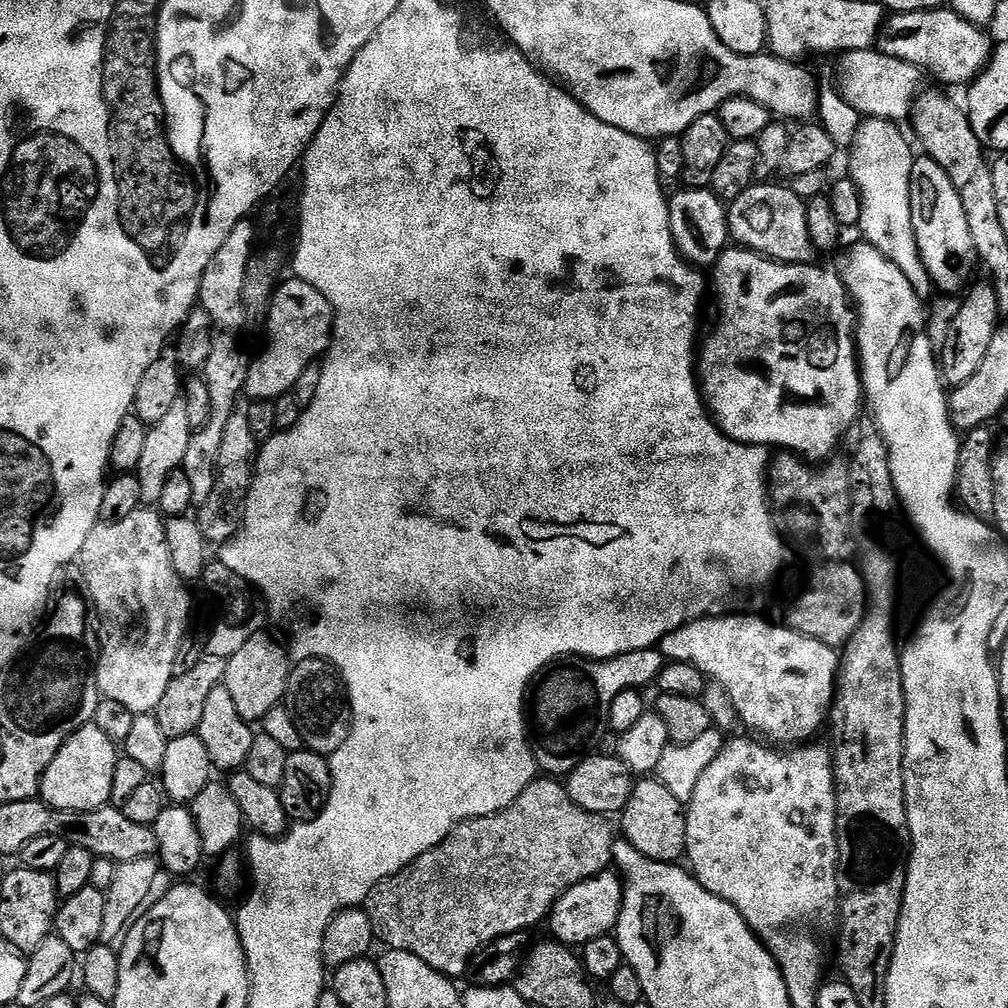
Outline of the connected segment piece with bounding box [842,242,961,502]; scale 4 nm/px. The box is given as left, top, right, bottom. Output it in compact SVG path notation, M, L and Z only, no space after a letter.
M859 242L852 248L852 253L848 256L848 269L842 272L844 287L848 289L848 295L855 301L854 307L858 317L858 327L856 330L856 347L858 349L858 364L862 369L862 392L866 397L866 404L870 409L871 415L874 417L878 430L882 434L882 438L888 447L890 454L890 474L894 478L894 486L896 487L897 497L901 501L919 501L919 496L925 496L928 500L944 500L949 495L953 495L956 486L956 471L958 470L958 454L960 453L961 437L958 435L957 429L952 427L952 418L948 407L949 393L946 391L946 385L940 375L940 366L938 363L938 352L932 348L930 338L925 332L926 325L926 308L920 305L920 300L916 297L916 288L908 281L908 276L903 267L899 264L893 264L887 260L881 252L872 244L867 242Z

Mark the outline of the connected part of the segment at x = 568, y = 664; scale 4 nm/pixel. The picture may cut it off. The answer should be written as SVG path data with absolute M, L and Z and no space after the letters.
M647 648L646 650L638 650L637 652L631 652L630 654L622 654L621 656L615 656L609 660L585 660L583 658L557 658L552 661L551 664L543 665L538 672L535 673L534 679L530 685L530 708L536 711L536 724L540 727L540 732L535 730L529 731L528 743L532 746L532 753L536 759L536 767L541 773L551 774L553 777L560 778L565 774L571 772L574 761L585 751L584 747L593 740L594 737L601 731L600 720L602 724L602 717L607 713L611 703L614 702L614 698L617 698L618 694L623 691L630 691L632 689L644 690L648 683L659 681L660 671L664 669L666 661L664 655L661 654L656 648Z

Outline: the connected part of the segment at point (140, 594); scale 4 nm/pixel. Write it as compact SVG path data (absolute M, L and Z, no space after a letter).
M140 506L136 512L128 514L121 520L105 519L97 524L94 530L90 530L90 538L86 538L78 557L78 565L80 564L81 570L84 571L84 584L88 587L89 598L87 599L94 609L94 616L96 612L97 618L100 619L100 661L95 661L94 664L96 684L100 688L103 699L122 702L126 710L137 714L155 713L158 702L162 702L162 694L166 694L166 686L170 686L173 676L178 671L176 659L180 656L180 647L184 644L184 631L188 628L188 592L184 589L187 587L170 562L170 546L166 546L164 521L165 517L159 511L148 506Z

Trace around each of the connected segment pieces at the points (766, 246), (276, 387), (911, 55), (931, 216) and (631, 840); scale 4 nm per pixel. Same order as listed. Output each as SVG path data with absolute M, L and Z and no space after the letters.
M756 182L738 198L727 205L728 235L741 248L749 248L759 256L778 260L781 264L812 264L818 250L810 238L806 226L805 197L800 196L791 186L784 188L776 182Z
M289 278L288 281L277 283L273 293L272 301L268 306L268 318L266 321L266 335L268 341L264 344L264 349L260 352L260 357L253 359L248 366L246 374L246 386L244 396L249 401L254 400L277 400L282 394L295 389L298 378L302 375L302 370L306 366L319 361L328 351L328 346L332 342L332 303L310 282Z
M951 8L893 13L885 19L876 48L888 57L910 62L921 71L929 70L941 85L967 85L980 75L991 59L992 41L985 32Z
M921 155L913 162L910 210L913 212L914 234L922 268L928 271L929 278L940 287L941 293L959 293L973 279L972 271L978 268L974 238L970 238L966 210L962 207L962 198L958 198L958 190L954 190L954 182L950 182L950 174L946 174L938 162L926 155Z
M659 778L637 779L618 819L620 828L624 831L623 839L646 858L663 864L674 864L685 855L688 821L685 801L674 798L674 794L666 790L666 786Z

